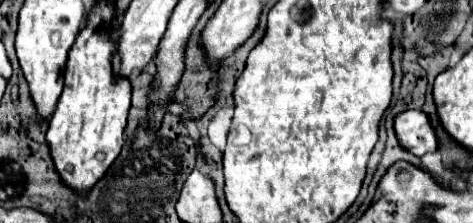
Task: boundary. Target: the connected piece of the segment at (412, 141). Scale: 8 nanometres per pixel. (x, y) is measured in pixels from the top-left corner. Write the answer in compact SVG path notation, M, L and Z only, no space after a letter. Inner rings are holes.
M404 111L394 119L400 145L412 151L416 157L438 151L436 131L424 111Z

